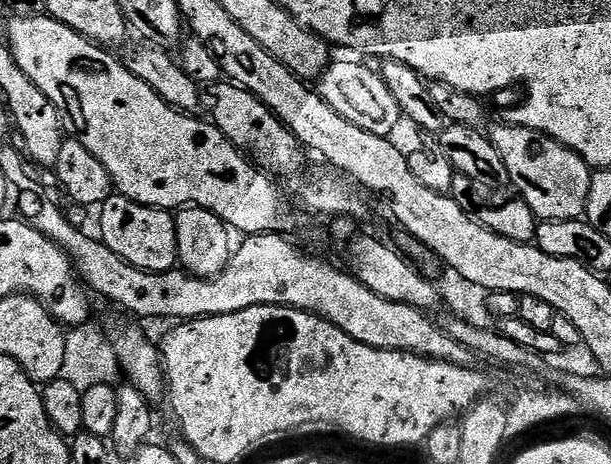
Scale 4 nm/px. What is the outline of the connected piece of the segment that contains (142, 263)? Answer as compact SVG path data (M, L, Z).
M114 195L99 207L101 230L99 236L115 255L127 259L135 267L148 273L166 273L178 264L177 223L174 214L156 205L135 203L131 199Z

